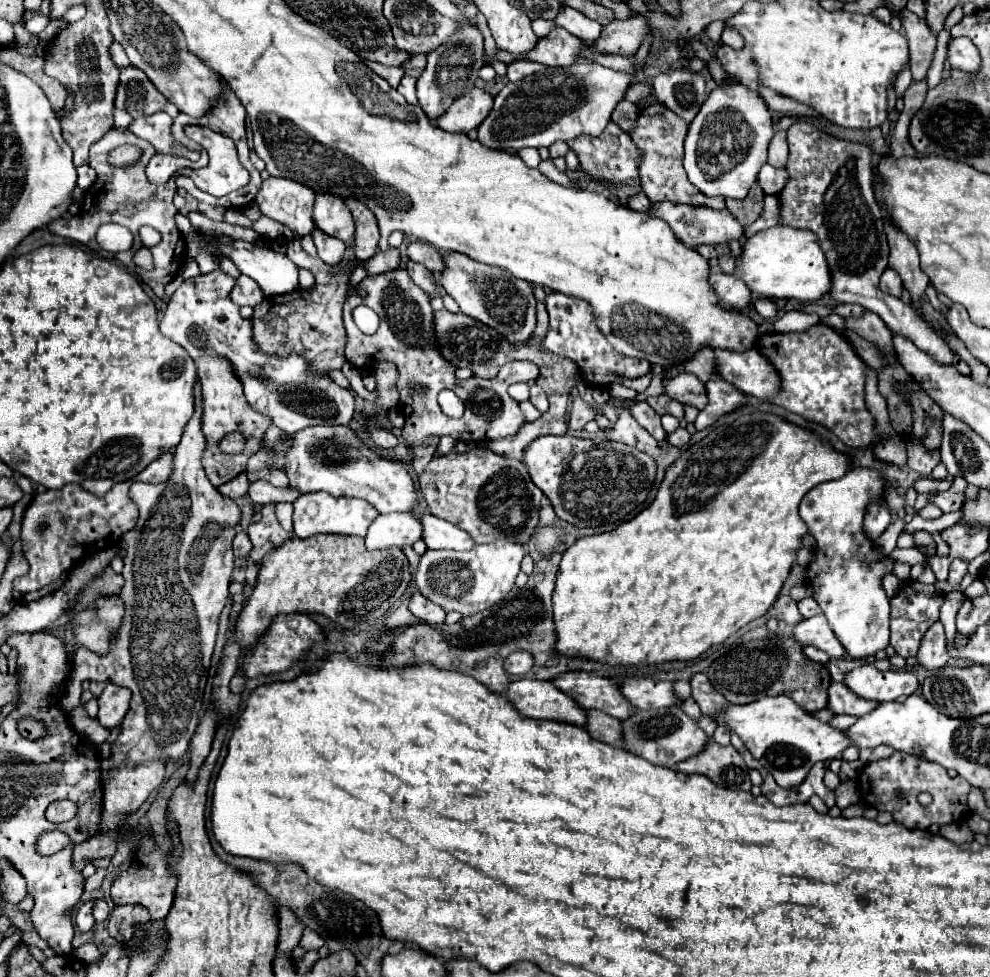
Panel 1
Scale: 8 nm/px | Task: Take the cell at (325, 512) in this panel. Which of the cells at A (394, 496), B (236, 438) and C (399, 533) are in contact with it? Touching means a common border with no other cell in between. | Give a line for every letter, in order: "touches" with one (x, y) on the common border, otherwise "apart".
A: touches (343, 497)
B: apart
C: touches (369, 525)

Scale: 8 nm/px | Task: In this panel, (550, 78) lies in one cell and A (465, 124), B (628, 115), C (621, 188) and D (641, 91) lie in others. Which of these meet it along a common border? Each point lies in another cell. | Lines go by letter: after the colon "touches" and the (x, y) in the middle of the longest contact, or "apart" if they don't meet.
A: touches (487, 114)
B: touches (613, 109)
C: touches (590, 135)
D: touches (627, 88)

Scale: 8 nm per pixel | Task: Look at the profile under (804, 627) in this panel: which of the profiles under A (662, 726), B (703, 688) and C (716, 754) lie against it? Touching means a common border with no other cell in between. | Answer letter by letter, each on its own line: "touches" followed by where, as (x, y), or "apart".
A: apart
B: apart
C: apart

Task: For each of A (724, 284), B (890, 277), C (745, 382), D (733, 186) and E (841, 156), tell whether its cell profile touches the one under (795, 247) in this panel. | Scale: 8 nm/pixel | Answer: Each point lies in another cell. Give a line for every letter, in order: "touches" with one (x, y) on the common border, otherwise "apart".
A: touches (745, 285)
B: apart
C: apart
D: apart
E: touches (819, 247)

